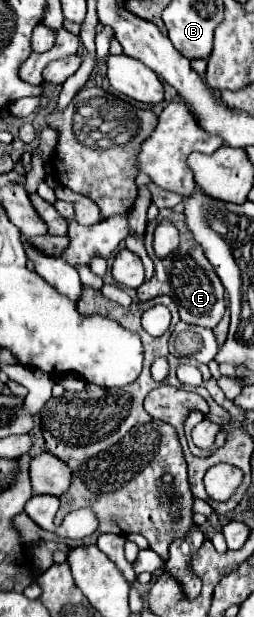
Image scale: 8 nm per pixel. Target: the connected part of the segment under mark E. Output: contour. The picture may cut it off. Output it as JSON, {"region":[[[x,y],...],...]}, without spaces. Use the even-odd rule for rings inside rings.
{"region":[[[160,209],[158,217],[154,221],[148,223],[146,227],[146,239],[144,239],[146,251],[154,261],[154,277],[148,283],[142,283],[138,287],[138,299],[146,301],[146,299],[154,299],[158,295],[168,295],[174,299],[174,303],[180,309],[180,319],[190,323],[190,325],[202,325],[208,329],[214,329],[220,319],[224,317],[226,311],[226,303],[224,303],[224,287],[218,279],[218,275],[214,273],[214,267],[210,265],[210,261],[206,259],[202,247],[196,243],[194,235],[190,235],[186,223],[184,223],[184,215],[182,213],[174,213],[172,209]],[[162,219],[170,219],[178,229],[184,229],[184,245],[178,247],[178,251],[174,251],[170,257],[166,259],[158,259],[152,251],[152,233],[156,229],[156,225]]]}

